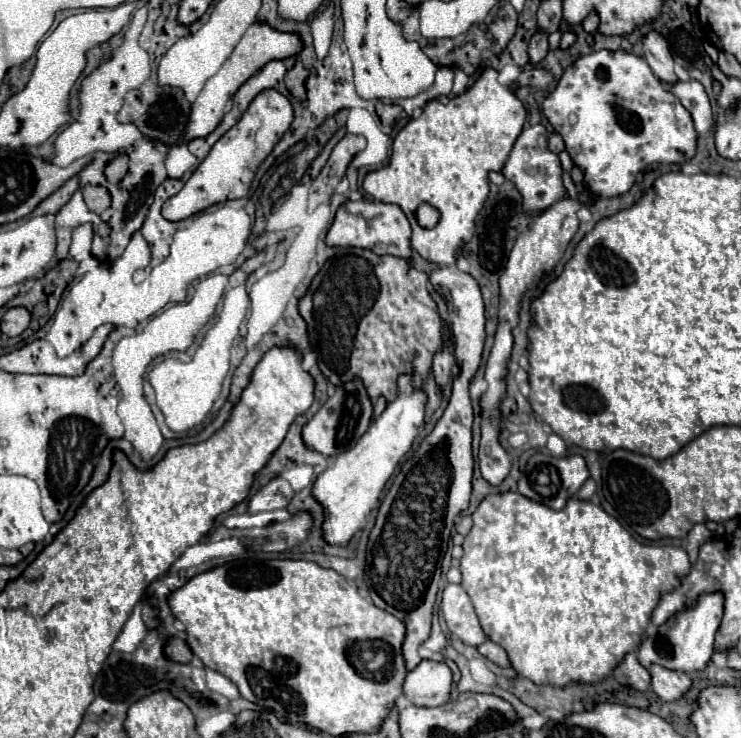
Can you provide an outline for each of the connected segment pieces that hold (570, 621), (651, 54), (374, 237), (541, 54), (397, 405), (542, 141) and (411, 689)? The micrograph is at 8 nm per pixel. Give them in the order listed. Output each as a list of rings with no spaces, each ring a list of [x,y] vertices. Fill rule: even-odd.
[[[494,493],[494,495],[488,495],[480,503],[480,507],[472,513],[472,521],[474,521],[472,531],[466,535],[464,545],[462,545],[464,547],[464,555],[460,561],[462,587],[474,603],[476,615],[480,619],[480,625],[482,625],[486,637],[494,639],[494,643],[504,647],[514,671],[518,675],[530,679],[536,685],[566,687],[572,681],[594,685],[594,683],[606,679],[614,671],[614,667],[618,667],[618,663],[622,663],[624,655],[628,655],[630,651],[634,651],[634,653],[638,651],[642,637],[644,637],[644,629],[646,629],[650,615],[652,615],[654,607],[658,605],[660,597],[666,591],[674,591],[674,587],[678,587],[678,583],[690,571],[690,561],[688,561],[688,555],[684,549],[672,547],[672,545],[650,545],[650,547],[646,547],[646,545],[638,543],[614,517],[610,517],[602,507],[592,505],[590,501],[570,499],[562,511],[554,511],[542,503],[526,499],[520,493]]]
[[[650,31],[644,37],[644,59],[650,65],[652,73],[664,83],[664,85],[674,85],[678,81],[674,73],[674,61],[668,49],[668,43],[662,35]]]
[[[362,199],[362,201],[350,201],[336,211],[334,223],[326,235],[326,245],[374,249],[376,255],[394,255],[410,261],[412,259],[410,235],[412,235],[410,223],[398,205],[386,205]]]
[[[536,33],[530,39],[530,47],[528,47],[528,55],[530,55],[530,63],[538,65],[548,53],[548,37],[544,33]]]
[[[400,375],[398,397],[368,427],[368,431],[360,437],[356,447],[340,453],[336,461],[330,463],[330,467],[316,477],[312,485],[312,497],[324,509],[322,537],[326,543],[344,547],[354,537],[354,533],[364,529],[368,513],[378,505],[384,485],[392,477],[400,459],[410,451],[418,435],[418,427],[424,423],[424,405],[424,391],[412,387],[410,375]]]
[[[532,125],[520,133],[502,173],[516,185],[518,193],[522,195],[522,211],[526,211],[526,215],[530,217],[540,215],[554,201],[566,197],[566,189],[562,185],[560,159],[548,149],[548,131],[544,129],[544,125]]]
[[[422,659],[416,669],[408,671],[404,697],[414,705],[440,707],[450,701],[452,671],[446,663]]]

